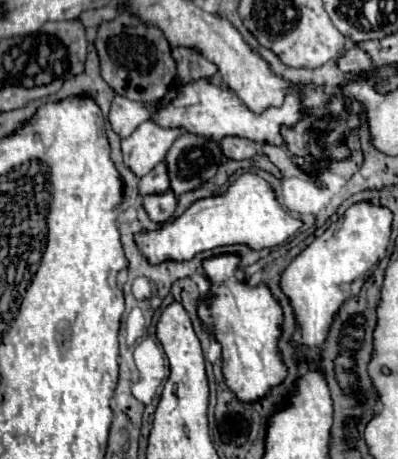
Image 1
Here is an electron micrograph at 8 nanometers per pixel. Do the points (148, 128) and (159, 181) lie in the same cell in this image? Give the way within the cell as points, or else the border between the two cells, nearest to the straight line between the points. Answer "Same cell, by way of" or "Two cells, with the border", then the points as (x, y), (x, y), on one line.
Two cells, with the border (140, 178), (147, 175), (147, 173), (150, 173), (159, 163), (161, 163), (161, 161), (165, 160)

